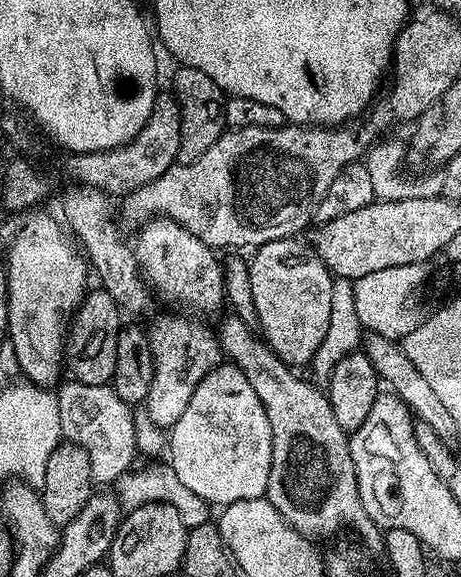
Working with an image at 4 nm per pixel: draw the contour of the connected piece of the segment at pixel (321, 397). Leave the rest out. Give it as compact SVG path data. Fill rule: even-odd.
M233 314L220 322L217 327L217 339L220 353L230 363L235 364L249 378L249 386L257 390L257 398L261 398L261 406L265 406L265 414L269 418L269 430L273 430L273 462L269 470L266 500L285 518L287 527L295 528L303 536L334 537L342 524L348 524L353 531L359 532L358 539L368 549L375 550L381 544L381 529L378 524L365 514L365 506L357 490L357 474L353 466L353 458L349 454L351 445L348 433L341 430L337 417L333 414L333 406L329 402L326 391L322 387L314 388L307 380L294 376L292 369L283 363L283 359L260 338L256 331L241 318Z

